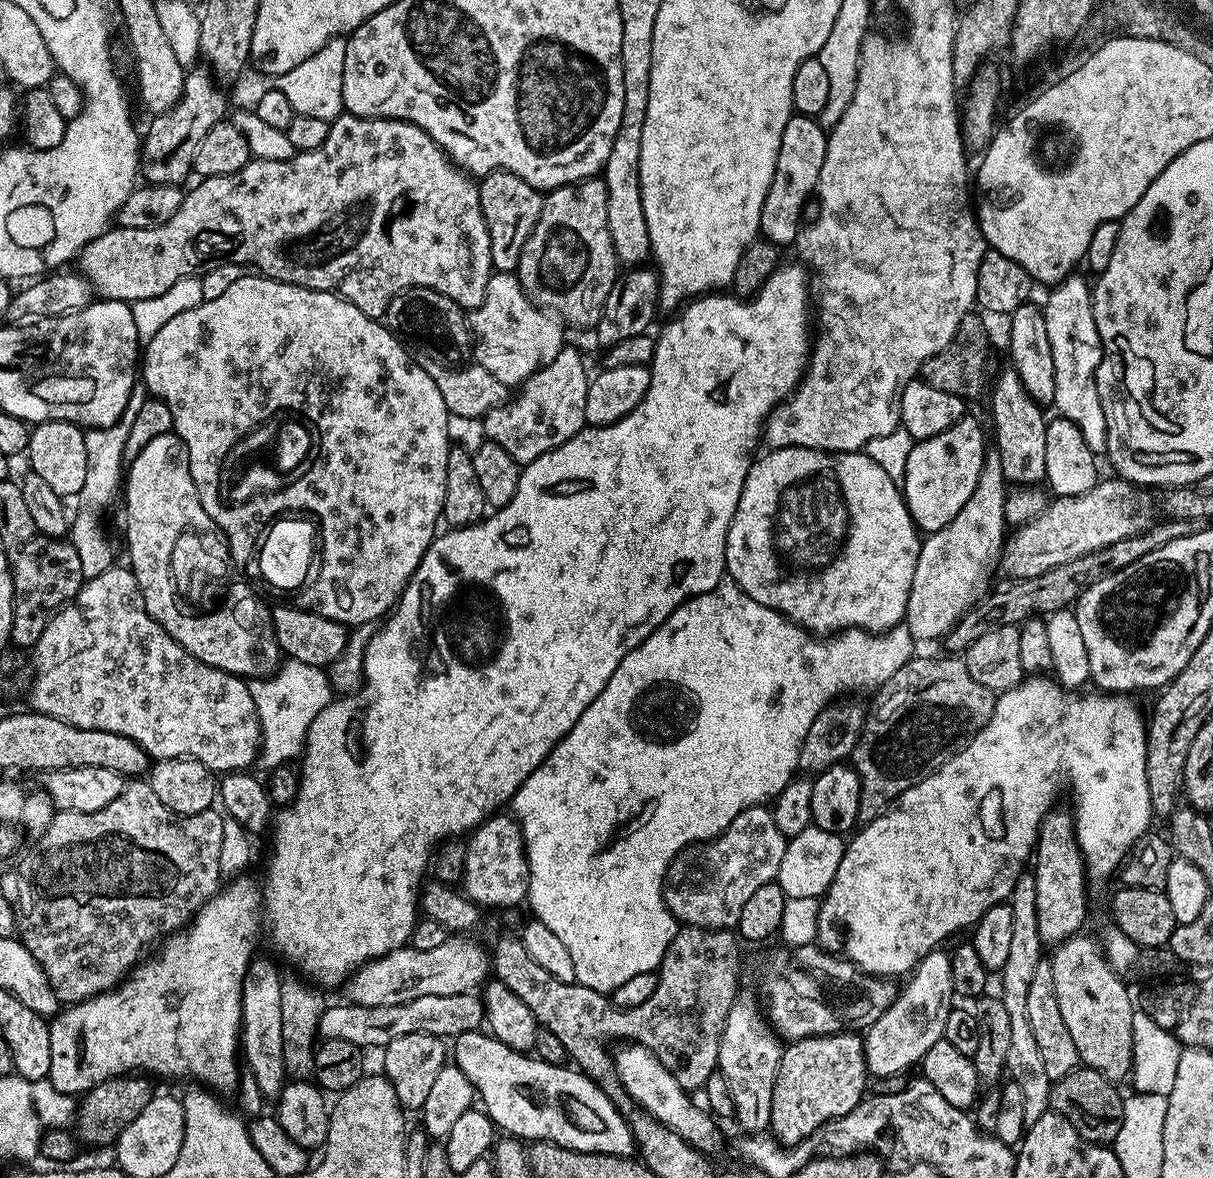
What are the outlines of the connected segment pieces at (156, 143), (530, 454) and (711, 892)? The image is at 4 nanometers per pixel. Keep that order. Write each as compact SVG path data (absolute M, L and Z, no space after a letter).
M193 67L185 75L182 94L176 105L170 110L153 115L148 124L148 133L145 136L143 133L138 172L147 183L183 185L184 179L193 175L192 163L194 150L198 150L198 142L202 142L202 138L206 138L206 130L221 123L229 111L228 96L224 92L227 91L216 83L207 67Z
M572 346L564 347L554 362L542 366L529 380L519 385L520 397L517 400L509 399L482 417L485 437L500 444L517 464L529 464L534 458L562 446L585 428L589 383L590 372L584 369L579 350Z
M767 807L748 808L716 839L689 846L673 860L664 879L666 906L681 925L735 929L742 906L760 887L775 881L787 845Z

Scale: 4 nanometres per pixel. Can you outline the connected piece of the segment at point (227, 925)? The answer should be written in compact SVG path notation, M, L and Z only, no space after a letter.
M236 878L225 883L216 895L204 903L192 917L186 930L172 933L159 945L160 956L149 955L141 959L140 963L120 981L111 992L103 992L83 1000L80 1004L69 1004L56 1013L50 1024L50 1074L48 1079L59 1092L65 1094L83 1094L94 1085L109 1080L112 1076L127 1076L129 1074L147 1074L156 1076L189 1076L192 1082L199 1082L209 1090L224 1094L227 1088L235 1089L242 1079L242 1053L240 1051L240 1023L242 1010L240 1009L240 995L244 989L244 976L248 966L254 959L252 943L256 940L256 931L260 928L260 920L256 917L256 896L252 893L252 884L245 878Z

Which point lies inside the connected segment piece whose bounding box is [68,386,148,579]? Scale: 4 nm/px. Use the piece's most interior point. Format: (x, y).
(104, 447)

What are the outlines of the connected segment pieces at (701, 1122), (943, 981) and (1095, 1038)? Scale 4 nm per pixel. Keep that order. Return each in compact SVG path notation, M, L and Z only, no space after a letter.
M624 1042L615 1047L613 1064L620 1085L639 1109L662 1122L668 1129L674 1130L696 1151L714 1156L722 1144L719 1123L711 1113L698 1108L691 1095L678 1084L678 1080L652 1051L635 1042Z
M934 950L930 954L926 954L926 958L922 958L916 965L914 975L911 977L913 980L899 991L896 1001L885 1010L882 1018L878 1018L878 1022L874 1022L863 1033L862 1039L869 1077L881 1078L907 1073L908 1068L914 1067L915 1064L917 1067L923 1061L926 1050L930 1050L930 1046L934 1046L934 1042L943 1040L946 1018L952 1013L954 1007L954 993L950 978L951 961L951 955L944 950Z
M1087 934L1071 936L1065 944L1055 947L1051 953L1054 970L1054 994L1058 994L1058 1010L1062 1010L1062 1018L1066 1021L1066 1030L1070 1030L1070 1038L1074 1038L1074 1046L1078 1046L1080 1063L1085 1068L1098 1070L1113 1082L1127 1081L1132 1070L1132 996L1123 984L1121 973L1110 966L1108 957L1099 939L1091 940Z

